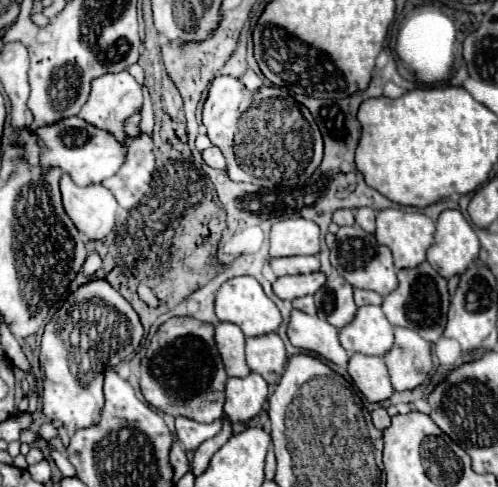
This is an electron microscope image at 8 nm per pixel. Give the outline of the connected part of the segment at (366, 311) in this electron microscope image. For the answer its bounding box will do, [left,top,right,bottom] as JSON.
[338,305,394,355]

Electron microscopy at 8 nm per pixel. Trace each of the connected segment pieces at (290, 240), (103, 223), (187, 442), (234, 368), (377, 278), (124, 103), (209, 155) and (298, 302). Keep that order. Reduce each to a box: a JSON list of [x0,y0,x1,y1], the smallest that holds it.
[[270,217,320,257],[60,175,118,239],[176,417,222,451],[214,321,250,377],[330,225,398,297],[78,71,144,141],[202,147,226,169],[292,295,316,315]]

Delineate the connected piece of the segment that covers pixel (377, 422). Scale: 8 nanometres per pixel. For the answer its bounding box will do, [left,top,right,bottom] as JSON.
[372,407,390,431]

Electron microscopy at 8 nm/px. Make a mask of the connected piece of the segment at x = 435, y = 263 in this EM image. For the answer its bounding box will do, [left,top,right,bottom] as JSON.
[426,209,478,279]

